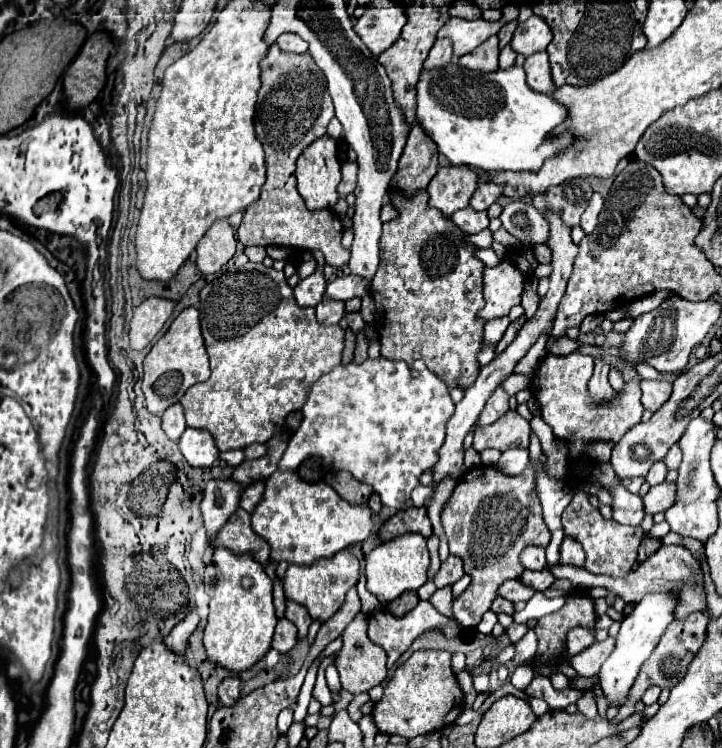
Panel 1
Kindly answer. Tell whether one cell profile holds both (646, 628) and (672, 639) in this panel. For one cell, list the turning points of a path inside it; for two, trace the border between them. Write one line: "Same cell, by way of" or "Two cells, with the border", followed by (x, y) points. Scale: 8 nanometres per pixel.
Two cells, with the border (626, 699), (644, 661), (659, 646), (664, 631), (675, 618)

